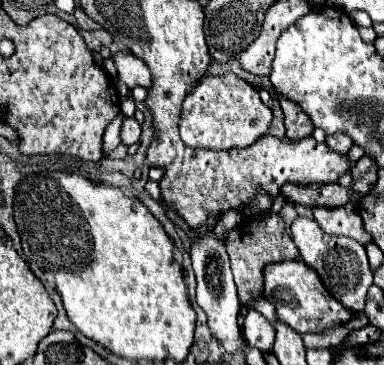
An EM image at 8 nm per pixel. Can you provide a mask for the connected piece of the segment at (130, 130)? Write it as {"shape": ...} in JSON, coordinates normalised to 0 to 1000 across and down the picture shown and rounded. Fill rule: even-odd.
{"shape":[[[326,323],[320,351],[315,351],[315,389],[341,400],[341,395],[352,395],[362,384],[362,373],[367,373],[362,334],[352,323]]]}

